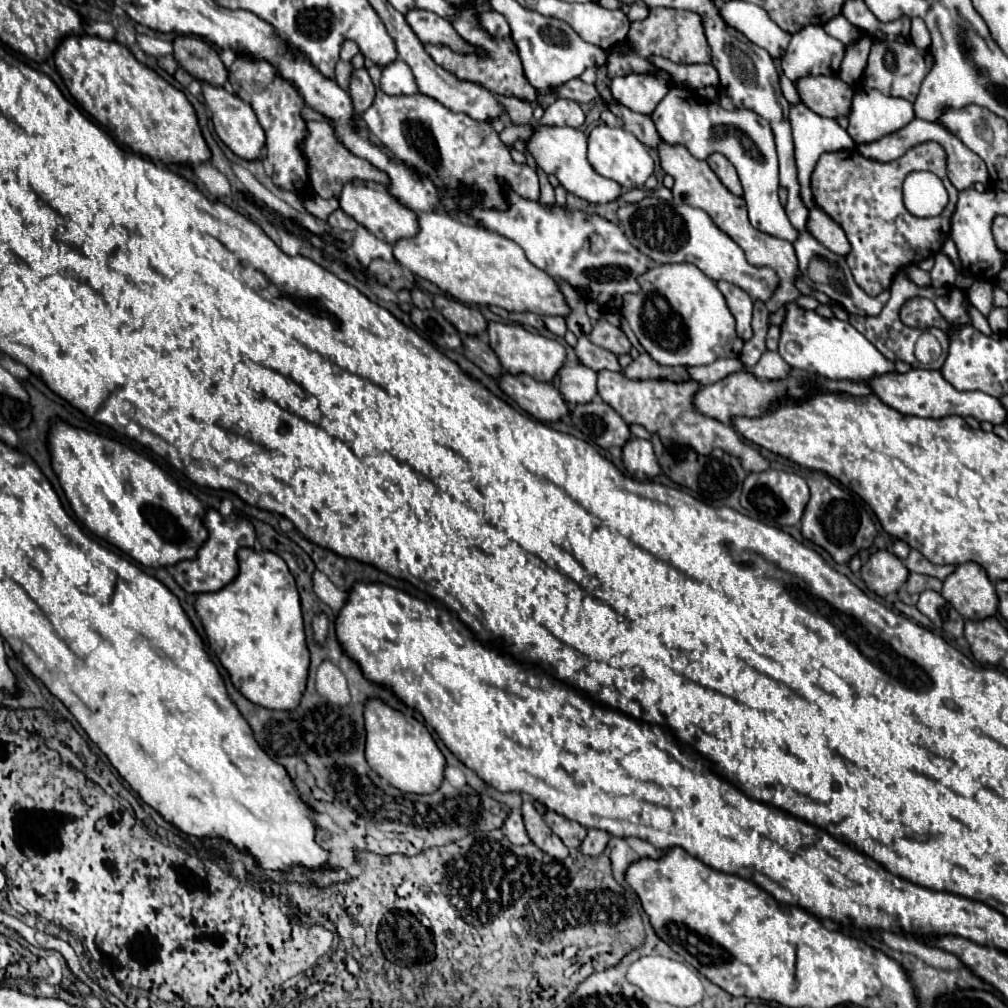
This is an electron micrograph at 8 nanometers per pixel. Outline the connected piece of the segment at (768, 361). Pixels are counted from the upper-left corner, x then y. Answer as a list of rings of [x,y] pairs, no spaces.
[[[764,352],[754,368],[746,368],[760,380],[780,380],[790,374],[790,366],[780,358],[778,352]]]

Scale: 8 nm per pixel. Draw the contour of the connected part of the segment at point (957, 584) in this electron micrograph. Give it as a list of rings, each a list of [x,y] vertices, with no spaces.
[[[976,562],[956,566],[956,570],[944,580],[940,592],[964,618],[984,620],[998,610],[998,596],[988,574]]]

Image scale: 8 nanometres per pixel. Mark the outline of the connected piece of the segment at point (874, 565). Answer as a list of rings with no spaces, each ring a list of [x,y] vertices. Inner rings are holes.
[[[888,550],[874,552],[860,568],[862,580],[868,590],[876,592],[878,596],[894,594],[906,582],[908,570],[900,558],[896,558]]]

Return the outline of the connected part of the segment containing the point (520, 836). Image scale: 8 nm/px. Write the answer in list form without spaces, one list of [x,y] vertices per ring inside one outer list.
[[[512,810],[512,812],[508,814],[502,830],[504,830],[506,838],[508,838],[512,844],[522,846],[522,844],[528,844],[528,842],[530,842],[528,834],[526,834],[526,828],[524,828],[524,824],[522,824],[522,814],[520,814],[520,810]]]

